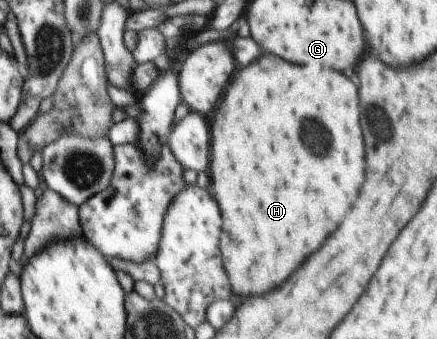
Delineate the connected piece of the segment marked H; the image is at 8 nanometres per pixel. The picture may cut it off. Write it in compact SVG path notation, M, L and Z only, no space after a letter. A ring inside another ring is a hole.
M264 53L253 63L248 66L237 67L234 79L228 82L224 99L220 103L220 107L214 113L214 123L210 127L211 134L211 161L208 171L212 183L212 193L220 205L220 214L222 215L220 250L222 251L224 270L230 277L232 283L232 291L238 295L262 295L274 287L278 287L280 283L284 283L284 279L312 253L316 251L324 239L338 227L338 223L342 221L346 209L352 207L352 203L356 201L358 189L364 183L364 141L362 141L362 129L360 129L360 107L358 107L358 91L352 85L352 81L348 77L344 77L338 71L330 71L322 77L312 77L308 75L308 71L300 65L288 63L276 55Z

